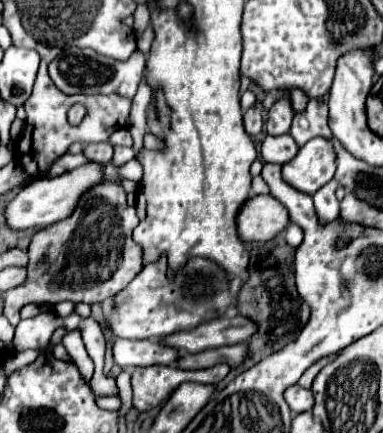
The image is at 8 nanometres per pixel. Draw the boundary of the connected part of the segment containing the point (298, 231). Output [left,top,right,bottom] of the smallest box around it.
[284,224,304,248]

